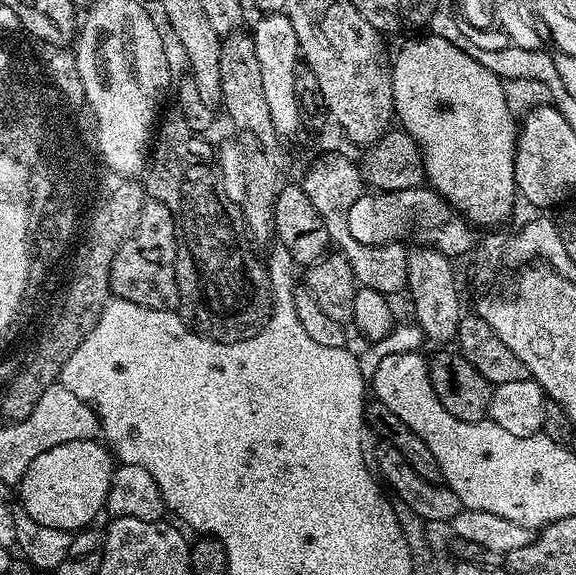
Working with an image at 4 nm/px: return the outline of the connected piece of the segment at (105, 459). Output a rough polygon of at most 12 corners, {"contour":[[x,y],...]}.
{"contour":[[97,439],[44,450],[16,491],[73,533],[106,506],[115,457]]}

